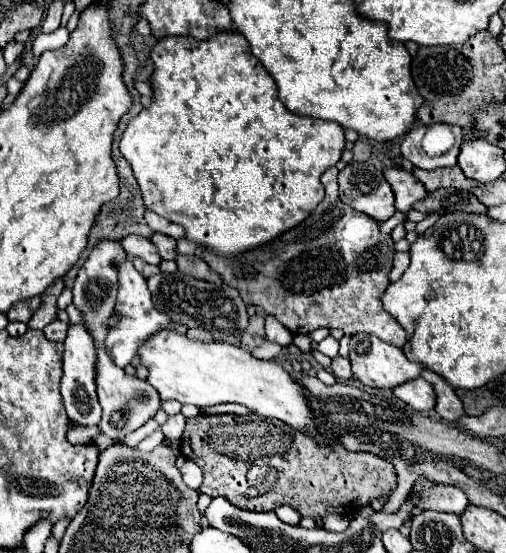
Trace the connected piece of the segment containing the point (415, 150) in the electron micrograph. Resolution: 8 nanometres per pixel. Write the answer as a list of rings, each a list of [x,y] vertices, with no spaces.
[[[417,126],[417,128],[411,128],[405,136],[405,140],[401,142],[401,154],[403,158],[407,158],[409,162],[413,162],[413,166],[417,168],[423,168],[423,170],[435,170],[435,168],[441,168],[441,166],[455,166],[457,164],[457,154],[459,154],[459,146],[463,142],[463,130],[453,126],[453,134],[455,134],[455,146],[443,154],[443,156],[435,156],[435,158],[429,158],[423,148],[421,148],[421,138],[425,136],[427,132],[427,126]]]

